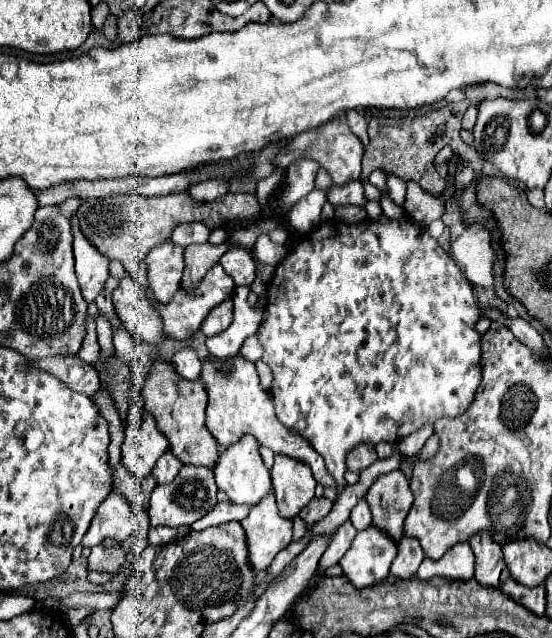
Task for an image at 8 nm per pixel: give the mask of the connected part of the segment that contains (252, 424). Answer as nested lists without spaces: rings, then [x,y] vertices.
[[[234,356],[232,360],[228,360],[228,364],[234,364],[234,370],[230,370],[230,374],[220,370],[220,362],[206,360],[204,368],[202,368],[202,378],[200,378],[206,384],[208,394],[210,394],[210,404],[206,408],[206,416],[208,416],[206,424],[208,424],[208,430],[212,432],[212,436],[218,440],[220,448],[224,450],[226,446],[232,446],[244,434],[250,434],[258,440],[260,446],[270,448],[274,454],[290,456],[294,460],[308,464],[312,468],[316,482],[322,484],[324,488],[338,488],[338,484],[334,482],[334,478],[330,476],[330,472],[324,466],[324,458],[310,446],[310,442],[306,442],[302,436],[286,430],[286,426],[282,426],[282,422],[278,422],[278,418],[274,414],[274,404],[272,404],[270,392],[260,386],[254,364],[246,362],[242,356]]]

